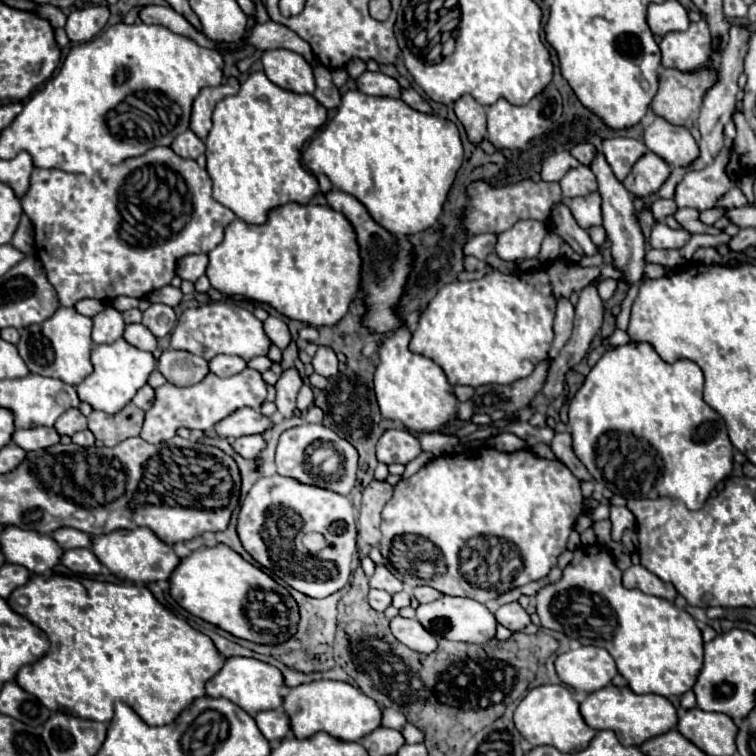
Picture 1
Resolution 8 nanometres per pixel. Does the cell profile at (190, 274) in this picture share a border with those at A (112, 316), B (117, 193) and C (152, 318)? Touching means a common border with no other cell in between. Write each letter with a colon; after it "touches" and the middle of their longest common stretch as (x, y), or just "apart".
A: apart
B: touches (185, 256)
C: apart

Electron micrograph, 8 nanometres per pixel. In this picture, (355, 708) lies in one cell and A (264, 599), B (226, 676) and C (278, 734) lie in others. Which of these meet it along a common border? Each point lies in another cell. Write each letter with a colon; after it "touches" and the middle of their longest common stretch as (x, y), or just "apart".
A: apart
B: touches (283, 697)
C: touches (289, 719)

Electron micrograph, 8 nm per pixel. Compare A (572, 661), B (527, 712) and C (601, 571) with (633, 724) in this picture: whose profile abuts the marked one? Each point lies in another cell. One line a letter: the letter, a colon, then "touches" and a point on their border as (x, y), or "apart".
A: touches (599, 689)
B: touches (583, 718)
C: touches (645, 693)

